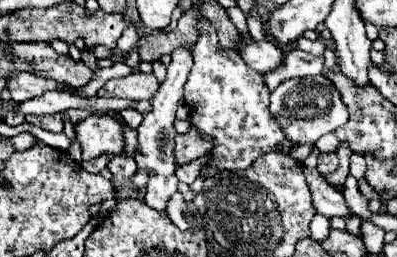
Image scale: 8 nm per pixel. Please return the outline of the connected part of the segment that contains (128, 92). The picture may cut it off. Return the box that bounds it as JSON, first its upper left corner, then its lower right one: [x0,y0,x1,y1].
[99,73,159,99]

